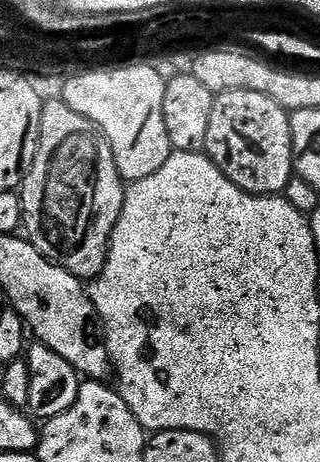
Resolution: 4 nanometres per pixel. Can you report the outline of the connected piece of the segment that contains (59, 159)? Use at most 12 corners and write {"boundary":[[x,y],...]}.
{"boundary":[[41,105],[23,231],[96,279],[125,188],[105,134]]}

